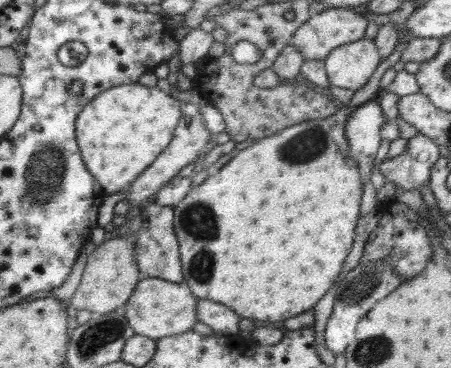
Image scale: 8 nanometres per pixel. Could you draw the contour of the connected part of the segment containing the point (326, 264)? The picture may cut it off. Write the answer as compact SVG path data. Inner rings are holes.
M403 29L403 36L401 41L394 47L394 51L384 60L380 61L372 77L368 79L368 83L360 87L360 89L354 92L352 99L348 105L340 106L339 110L330 115L330 117L319 120L308 120L297 123L296 125L285 127L280 131L277 131L274 135L257 139L252 145L242 149L236 154L232 155L232 159L228 161L226 169L221 167L216 173L216 179L212 176L204 180L204 183L198 185L198 187L191 188L188 195L185 195L184 199L173 206L174 210L174 229L175 235L179 242L179 253L184 274L184 284L192 291L193 295L196 295L200 300L212 299L216 303L224 303L226 307L234 309L238 315L242 317L250 317L250 319L258 319L260 321L281 321L300 315L302 311L314 307L322 297L324 293L332 287L334 279L338 277L340 269L342 269L342 263L344 259L348 257L350 253L350 247L352 247L352 241L354 241L354 229L358 219L360 218L360 202L364 191L364 182L362 182L362 173L356 160L350 156L350 146L348 146L348 138L344 134L344 125L346 125L346 119L348 115L353 112L353 107L360 106L363 103L377 97L381 90L379 82L386 70L392 68L399 60L403 51L408 46L409 41L413 38L410 29Z

